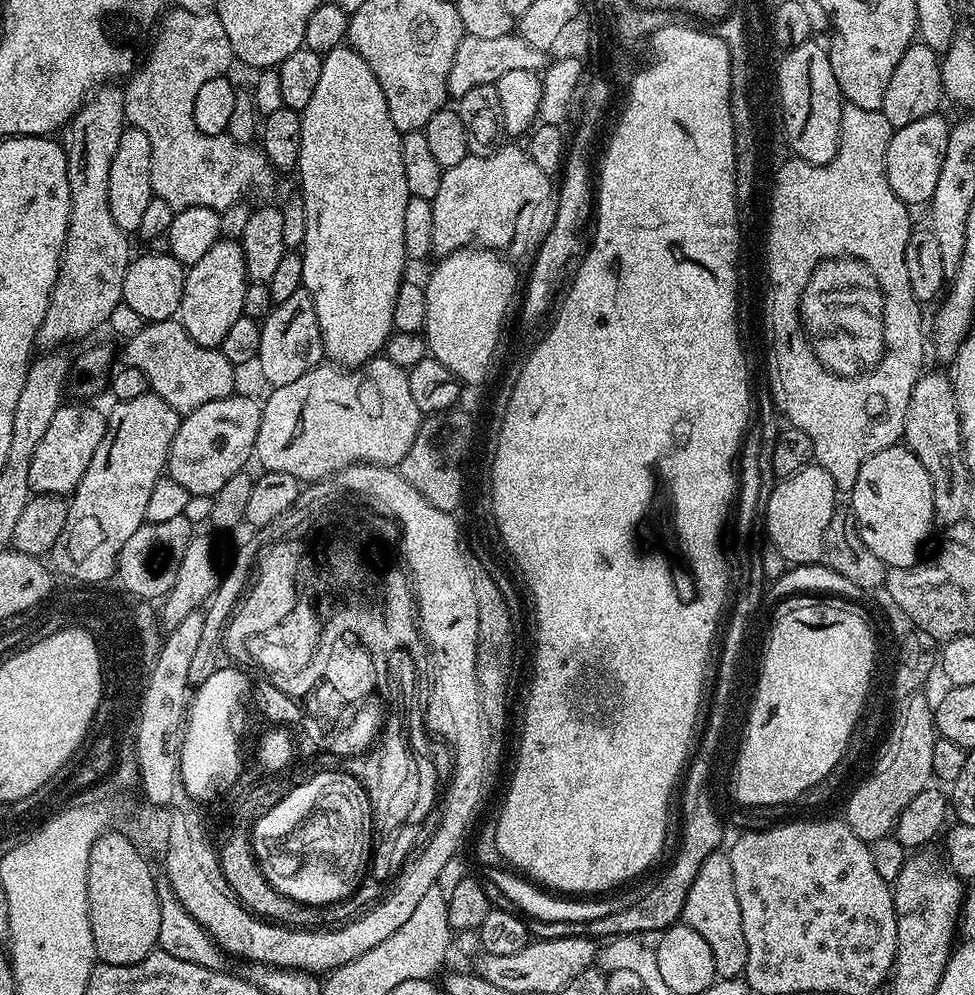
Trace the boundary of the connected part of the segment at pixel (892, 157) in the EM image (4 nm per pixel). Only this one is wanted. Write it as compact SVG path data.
M933 114L926 118L918 118L918 122L910 122L910 126L902 126L893 131L886 150L886 178L890 182L890 190L898 194L904 204L927 205L932 199L934 189L938 187L938 174L942 174L942 158L946 158L946 142L950 131L950 120L941 114Z

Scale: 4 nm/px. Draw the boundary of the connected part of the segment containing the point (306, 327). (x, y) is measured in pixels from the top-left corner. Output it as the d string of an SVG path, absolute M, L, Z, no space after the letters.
M303 290L290 294L286 302L275 305L264 317L262 346L258 346L256 359L262 364L266 381L272 388L287 386L297 378L302 378L311 368L317 368L325 359L324 343L318 326L318 314L314 314L314 302L310 294Z

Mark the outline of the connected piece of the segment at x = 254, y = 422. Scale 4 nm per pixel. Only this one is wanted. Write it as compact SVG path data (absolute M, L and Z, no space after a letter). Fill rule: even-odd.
M233 394L206 402L206 406L198 406L198 410L187 413L168 451L167 475L185 488L189 496L215 496L234 474L245 471L244 463L248 459L253 459L261 407L259 400Z

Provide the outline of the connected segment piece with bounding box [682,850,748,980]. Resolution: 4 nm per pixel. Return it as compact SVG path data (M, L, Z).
M717 850L702 862L690 894L686 894L686 906L682 917L710 945L710 954L714 954L714 966L719 979L740 978L744 975L746 958L746 934L742 934L742 910L738 910L738 894L734 894L734 870L730 870L730 858L727 851Z

